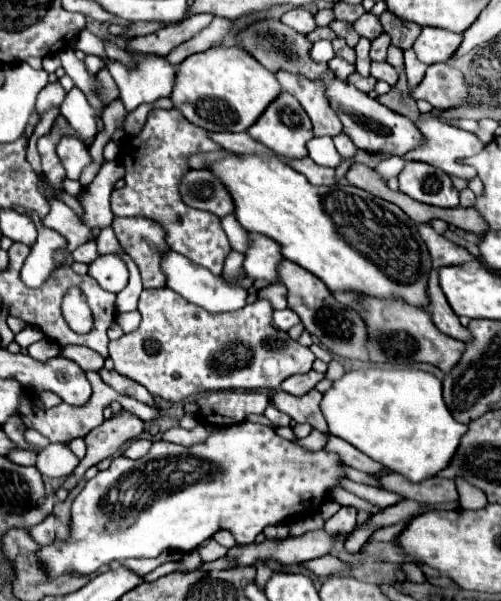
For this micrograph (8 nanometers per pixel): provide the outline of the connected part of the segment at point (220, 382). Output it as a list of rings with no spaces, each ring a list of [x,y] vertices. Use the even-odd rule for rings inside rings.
[[[146,288],[140,294],[140,328],[124,334],[108,344],[114,370],[130,376],[134,382],[146,386],[152,396],[160,396],[168,402],[180,402],[188,396],[210,392],[210,390],[274,390],[282,380],[294,374],[306,374],[312,368],[316,356],[310,348],[290,340],[290,336],[272,324],[272,302],[256,300],[234,312],[206,312],[198,304],[190,304],[178,292],[170,288]]]

